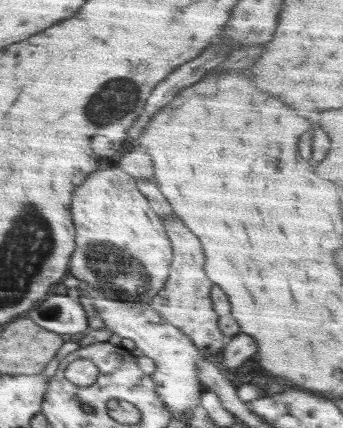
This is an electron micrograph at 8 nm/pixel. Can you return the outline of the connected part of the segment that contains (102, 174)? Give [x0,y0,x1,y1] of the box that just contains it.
[68,167,172,306]

